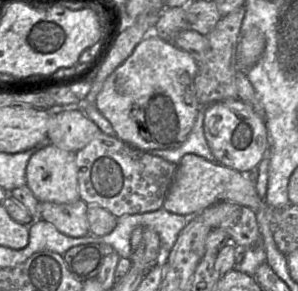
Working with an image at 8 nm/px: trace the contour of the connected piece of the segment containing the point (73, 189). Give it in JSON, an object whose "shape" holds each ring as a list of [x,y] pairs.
{"shape":[[[53,144],[37,151],[26,167],[26,185],[40,203],[76,202],[80,197],[75,153]]]}

